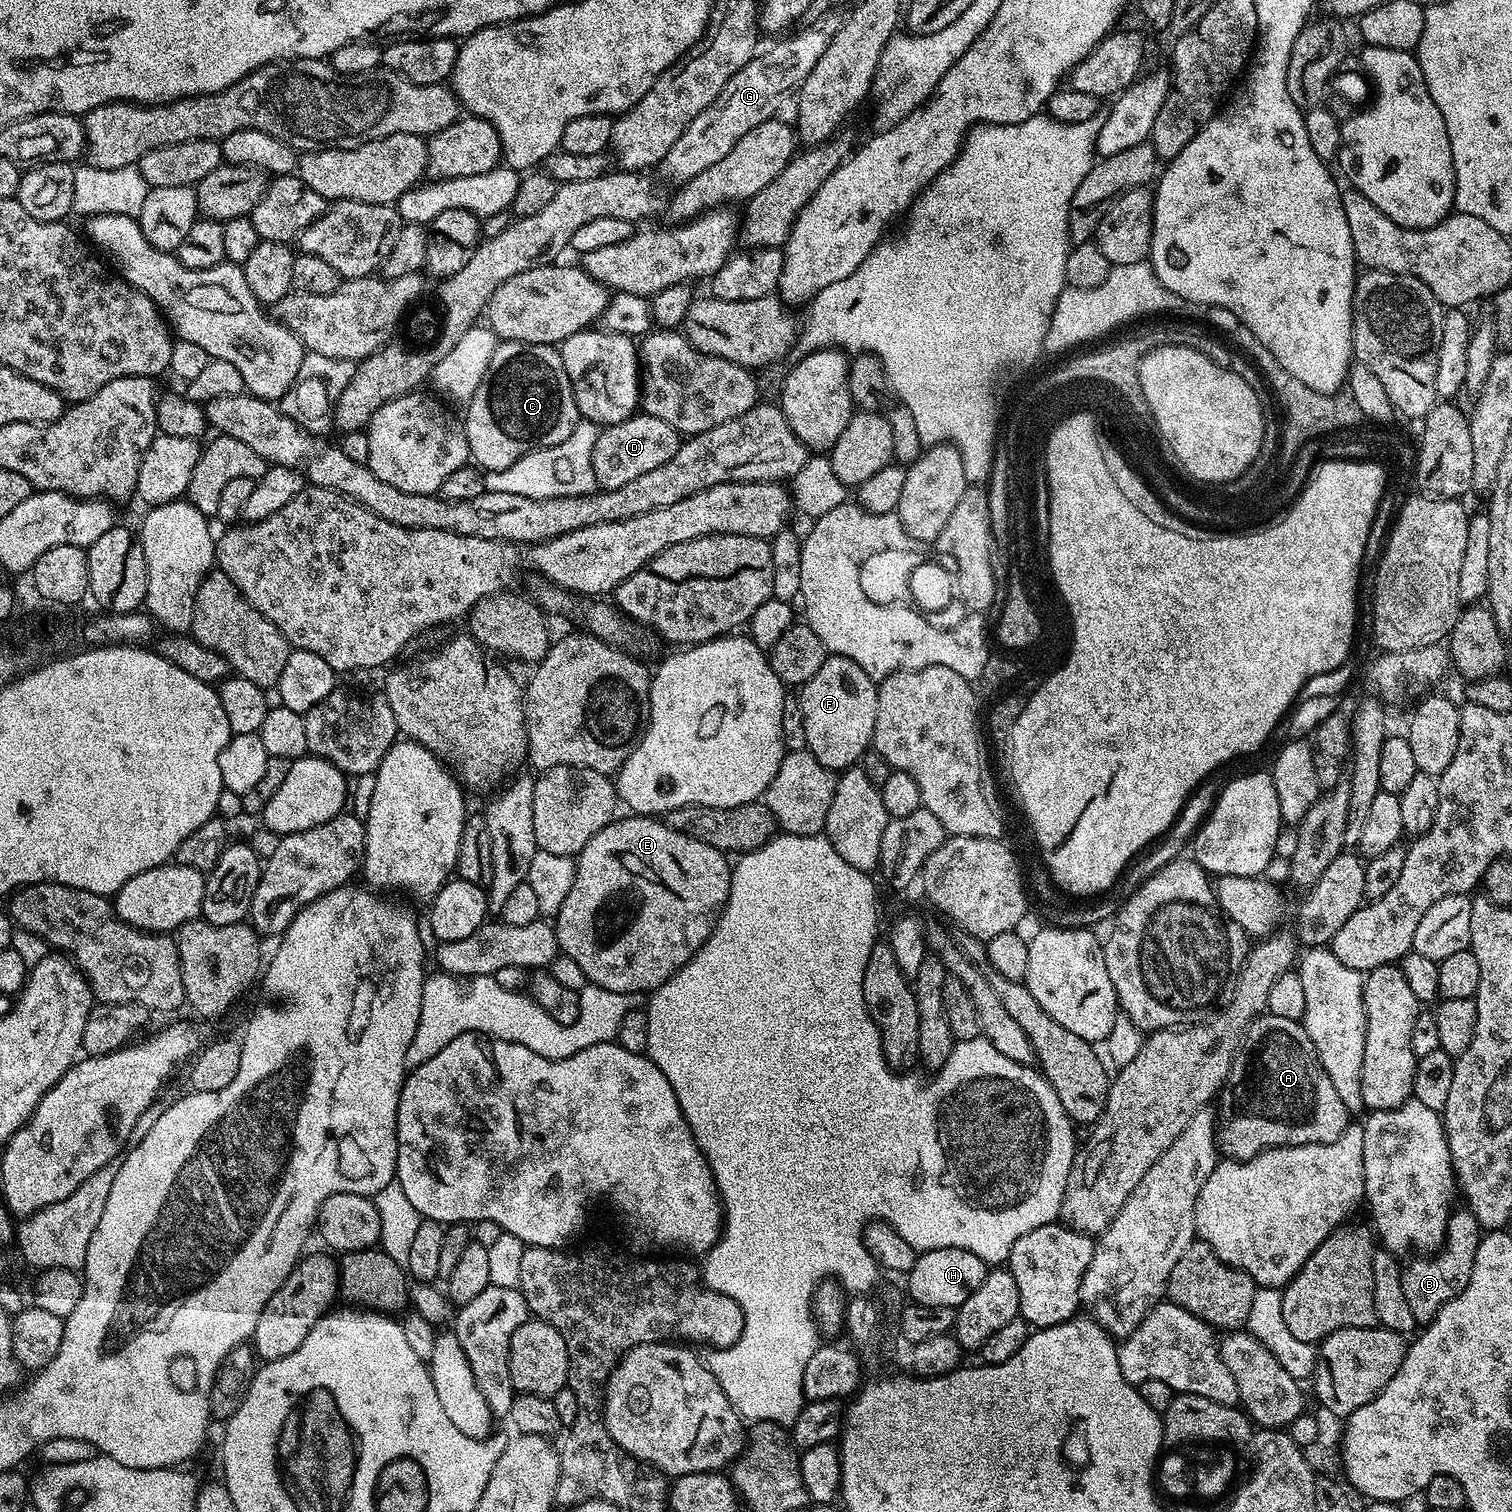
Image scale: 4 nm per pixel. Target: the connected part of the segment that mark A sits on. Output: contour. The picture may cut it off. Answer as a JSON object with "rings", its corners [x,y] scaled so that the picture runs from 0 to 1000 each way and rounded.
{"rings":[[[834,671],[827,676],[824,688],[828,690],[823,690],[819,694],[813,710],[813,720],[815,717],[815,728],[817,733],[806,747],[806,761],[813,767],[826,767],[838,759],[876,757],[888,753],[892,745],[893,737],[890,731],[888,731],[888,726],[885,726],[885,721],[882,721],[880,710],[877,710],[872,700],[872,694],[869,694],[869,689],[866,689],[866,684],[864,684],[862,677]]]}

